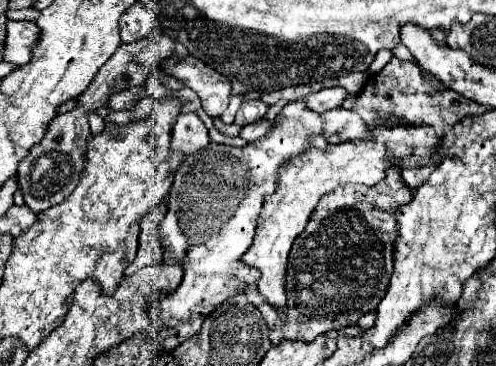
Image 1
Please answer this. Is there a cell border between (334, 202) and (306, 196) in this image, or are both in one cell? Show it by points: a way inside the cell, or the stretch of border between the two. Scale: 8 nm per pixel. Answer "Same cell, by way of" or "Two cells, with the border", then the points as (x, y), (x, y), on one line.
Two cells, with the border (291, 249), (294, 240), (306, 229), (314, 208), (316, 208), (319, 201), (325, 195), (347, 185), (366, 185), (372, 187), (384, 179)

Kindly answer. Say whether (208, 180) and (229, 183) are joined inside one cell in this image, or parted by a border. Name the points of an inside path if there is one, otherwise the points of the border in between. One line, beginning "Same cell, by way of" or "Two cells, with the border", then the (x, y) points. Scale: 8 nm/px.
Same cell, by way of (215, 186)

